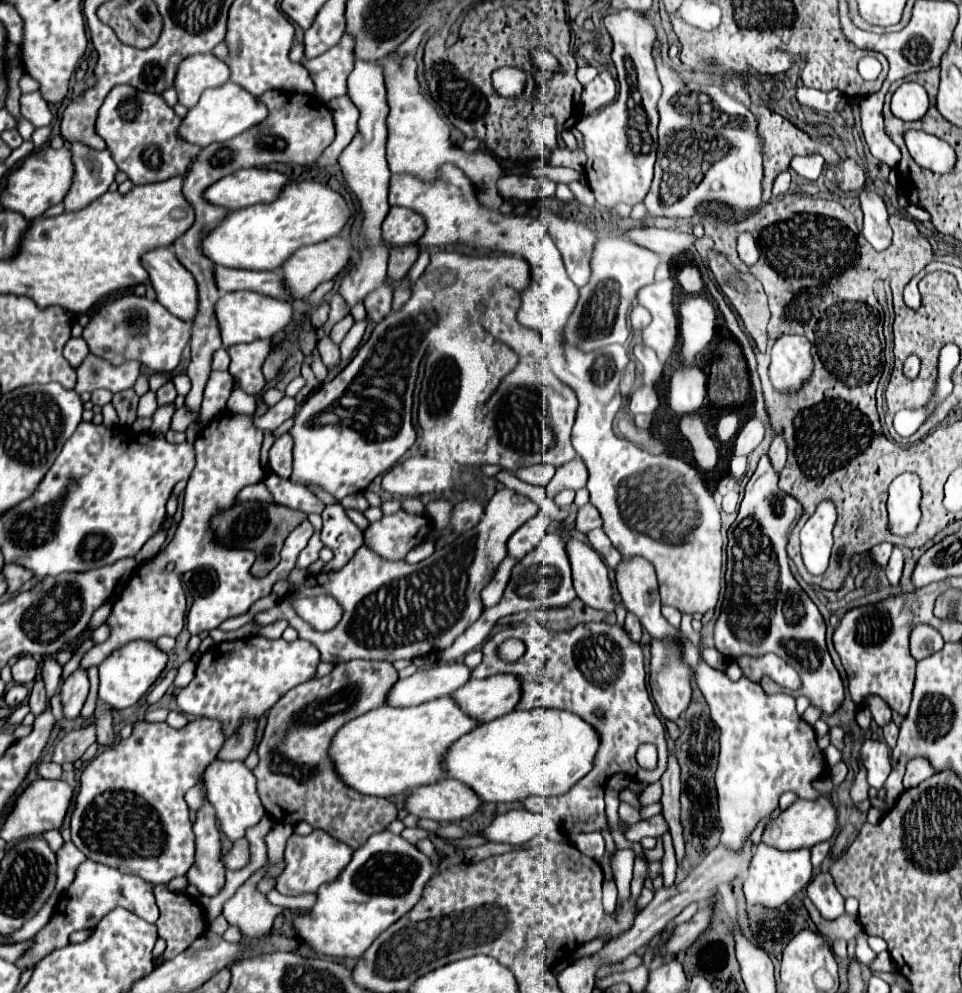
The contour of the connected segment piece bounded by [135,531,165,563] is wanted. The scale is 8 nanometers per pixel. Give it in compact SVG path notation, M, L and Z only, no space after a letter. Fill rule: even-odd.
M155 533L145 545L143 545L143 549L139 551L139 555L135 557L137 559L137 563L143 563L143 561L147 561L147 559L151 559L153 555L157 555L159 553L159 549L161 549L161 545L163 545L163 541L165 541L165 533Z

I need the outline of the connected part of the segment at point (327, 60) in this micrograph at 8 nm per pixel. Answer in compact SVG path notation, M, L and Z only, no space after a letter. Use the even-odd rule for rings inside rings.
M345 33L341 41L327 53L311 61L303 61L315 83L315 95L323 103L347 95L347 75L353 71L355 65L353 51L355 51L355 39L353 35Z

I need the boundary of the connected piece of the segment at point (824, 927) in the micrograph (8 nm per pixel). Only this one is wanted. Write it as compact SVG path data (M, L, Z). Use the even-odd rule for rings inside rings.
M805 897L803 899L803 903L805 903L805 907L807 907L807 911L809 911L809 915L811 915L811 919L813 919L813 923L817 925L817 931L823 935L823 937L827 937L827 939L831 939L831 941L835 941L835 939L851 939L851 937L855 937L859 931L861 931L861 927L859 927L859 919L857 917L853 917L853 915L841 915L839 919L835 919L835 921L827 921L827 919L823 919L821 915L819 915L819 911L813 907L813 903Z

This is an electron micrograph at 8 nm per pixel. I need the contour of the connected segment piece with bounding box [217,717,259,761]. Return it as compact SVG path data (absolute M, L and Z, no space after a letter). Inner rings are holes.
M249 717L243 719L243 723L239 725L237 733L231 735L225 745L221 747L219 755L225 761L245 761L247 755L251 753L253 745L255 745L255 731L257 731L257 717Z

